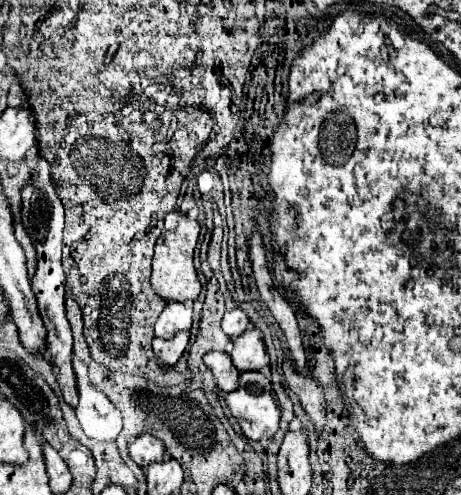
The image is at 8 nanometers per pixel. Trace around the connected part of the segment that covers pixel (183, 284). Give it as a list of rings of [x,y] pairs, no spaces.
[[[170,212],[166,216],[166,226],[156,242],[154,258],[152,258],[152,288],[168,302],[194,302],[200,296],[202,284],[198,280],[196,268],[194,268],[194,248],[198,244],[200,224],[186,214]]]

